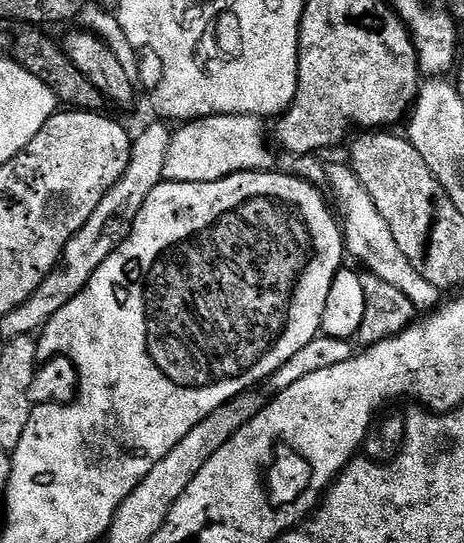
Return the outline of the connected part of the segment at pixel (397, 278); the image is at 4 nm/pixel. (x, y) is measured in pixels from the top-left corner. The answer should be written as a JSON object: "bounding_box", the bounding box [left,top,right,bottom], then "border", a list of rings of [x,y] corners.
{"bounding_box":[325,163,441,312],"border":[[[348,163],[333,164],[326,170],[325,176],[329,179],[329,188],[333,191],[333,196],[337,199],[335,203],[336,211],[339,213],[340,219],[343,221],[343,235],[345,237],[346,253],[353,259],[357,258],[362,262],[364,269],[372,274],[377,275],[384,282],[392,284],[403,295],[407,296],[414,309],[419,312],[430,312],[438,307],[441,302],[440,289],[432,287],[425,278],[417,270],[415,270],[412,262],[403,254],[403,250],[399,248],[399,244],[391,232],[391,226],[387,226],[387,222],[383,218],[383,214],[379,214],[379,210],[375,206],[375,202],[371,202],[371,194],[367,194],[365,187],[359,182],[359,178],[354,174],[352,167]]]}

